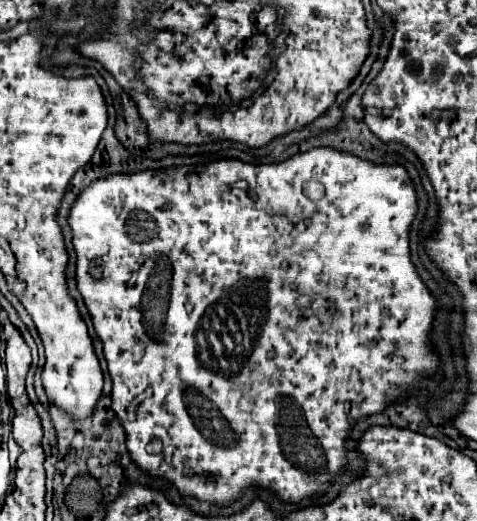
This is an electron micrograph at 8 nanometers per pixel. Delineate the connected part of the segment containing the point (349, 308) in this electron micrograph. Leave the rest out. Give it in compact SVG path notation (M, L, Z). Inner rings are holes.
M314 148L310 152L296 154L282 164L252 166L240 160L210 162L206 166L206 172L188 174L182 188L178 186L178 182L168 182L168 170L144 170L128 176L114 174L110 178L94 182L90 190L84 190L68 216L78 256L76 284L88 312L92 314L94 330L104 344L104 358L108 362L114 384L112 400L138 398L136 420L130 422L128 430L128 448L136 464L150 476L170 480L182 496L190 494L198 500L208 500L216 504L234 502L254 484L274 490L284 502L300 502L302 498L322 494L330 480L334 480L346 464L344 442L350 430L350 418L376 414L386 408L388 402L396 400L398 396L402 398L410 382L420 380L424 374L438 374L438 356L428 344L428 332L432 326L436 300L422 284L416 268L410 262L408 250L408 228L414 220L414 214L416 192L412 180L402 166L376 166L352 154L336 152L332 148ZM236 180L248 182L248 190L244 192L244 196L240 196L240 190L234 190L230 186ZM321 184L326 192L322 200L316 202L304 194L304 188L305 192L314 188L315 191L320 191ZM300 220L306 222L306 230L292 238L292 226ZM318 298L324 298L328 303L314 312L312 302ZM152 442L162 444L160 454L148 450Z

